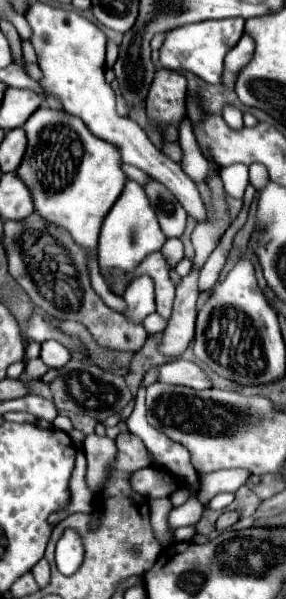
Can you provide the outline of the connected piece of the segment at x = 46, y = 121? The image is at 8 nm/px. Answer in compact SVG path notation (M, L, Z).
M40 107L22 127L28 135L28 149L22 165L18 167L18 175L30 187L36 211L48 223L66 229L72 239L86 249L94 291L110 309L126 313L124 299L110 293L96 261L96 241L102 221L128 181L126 173L122 171L120 149L94 137L78 117L72 117L64 111L54 111L50 107Z

